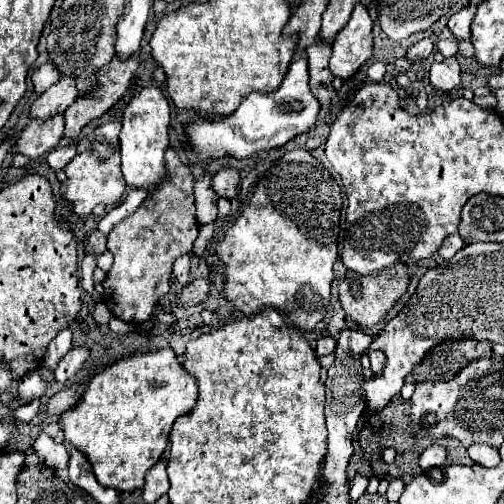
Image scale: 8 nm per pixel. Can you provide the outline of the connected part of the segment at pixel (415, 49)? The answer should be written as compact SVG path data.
M422 38L420 42L416 42L416 44L412 44L412 46L408 48L406 58L410 58L410 60L416 64L416 62L428 58L428 56L432 54L432 50L434 50L434 42L432 42L430 38Z

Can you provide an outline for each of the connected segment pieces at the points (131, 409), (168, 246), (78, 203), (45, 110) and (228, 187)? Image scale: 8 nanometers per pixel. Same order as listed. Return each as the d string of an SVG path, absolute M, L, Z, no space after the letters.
M162 348L156 352L134 354L126 356L112 366L98 372L88 388L86 394L76 402L74 408L62 414L62 428L66 440L76 446L92 464L92 470L102 486L114 488L118 492L132 492L144 486L146 472L162 458L162 452L168 446L168 436L174 420L180 414L190 412L198 400L198 384L192 374L186 372L178 356L172 348Z
M172 148L166 150L164 166L166 176L162 182L148 194L134 214L118 222L108 234L108 250L114 256L114 264L102 282L102 302L116 318L128 324L142 324L150 320L154 304L170 290L174 260L192 252L192 244L198 236L192 172L178 160L178 154Z
M108 122L96 128L90 128L76 144L76 156L64 168L66 182L60 186L60 196L72 204L72 212L78 216L88 216L96 204L116 206L122 200L126 182L122 178L118 162L118 130L120 122Z
M62 76L56 84L52 84L30 108L30 116L38 120L52 118L56 114L64 114L64 110L76 100L76 78Z
M222 170L212 178L212 190L226 200L232 200L236 196L238 184L240 184L238 170Z

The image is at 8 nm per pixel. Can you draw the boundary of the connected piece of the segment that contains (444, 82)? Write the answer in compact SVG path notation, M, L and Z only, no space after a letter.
M452 56L452 58L444 58L442 62L434 62L428 78L430 78L430 82L436 90L448 92L448 90L456 88L460 84L460 64L458 64L458 60Z

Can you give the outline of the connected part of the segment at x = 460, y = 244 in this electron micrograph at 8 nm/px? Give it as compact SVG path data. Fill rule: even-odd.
M452 234L446 238L446 242L442 244L442 248L438 250L438 254L444 258L444 260L450 260L458 250L462 250L466 246L466 242L460 238L460 234Z

